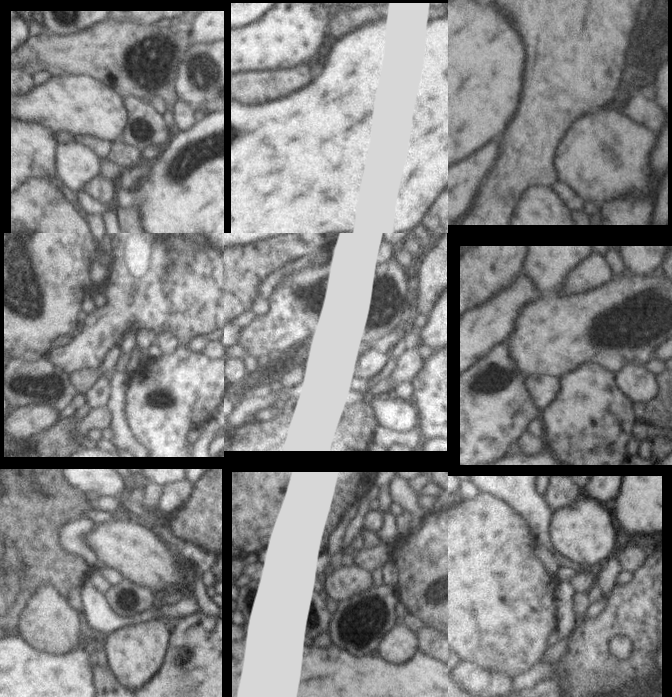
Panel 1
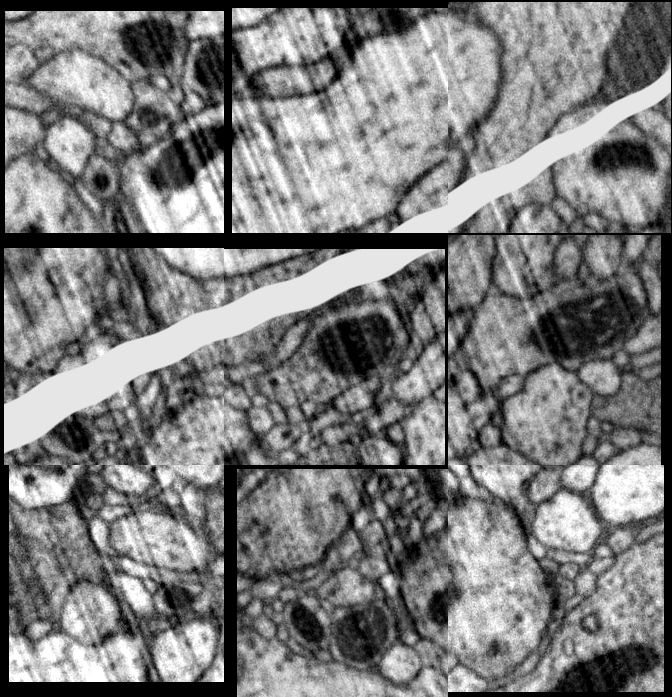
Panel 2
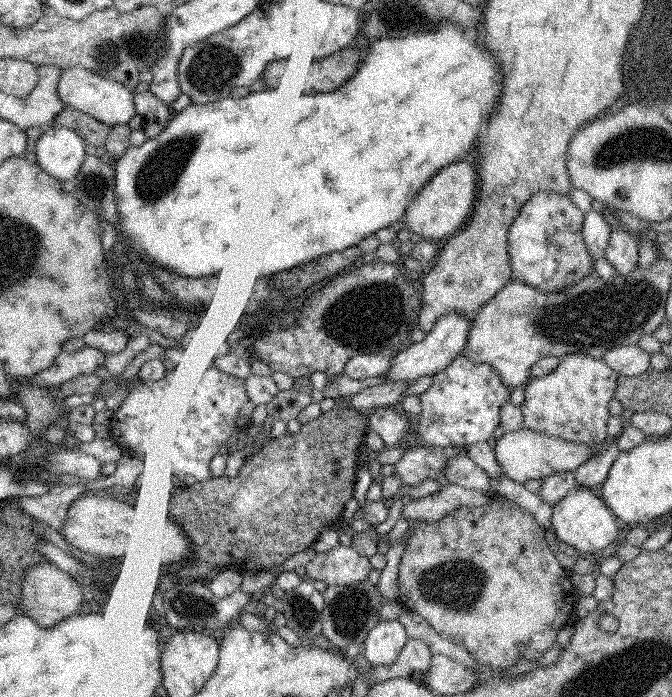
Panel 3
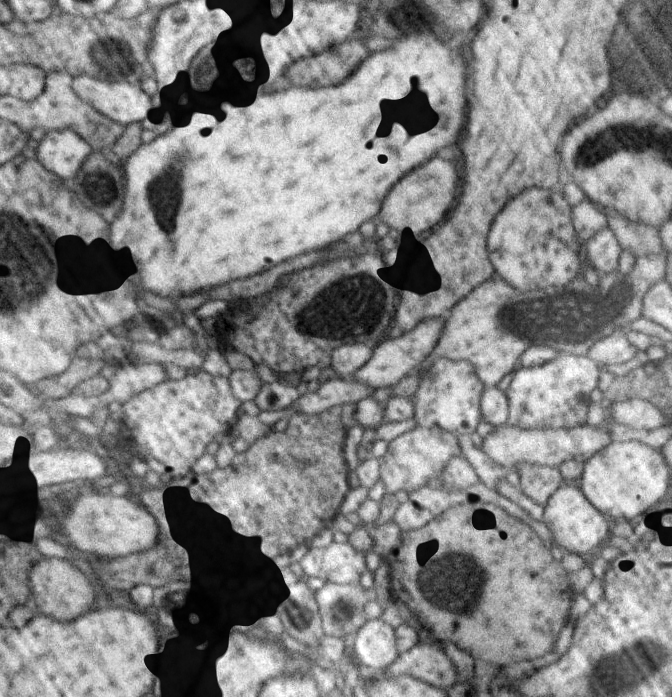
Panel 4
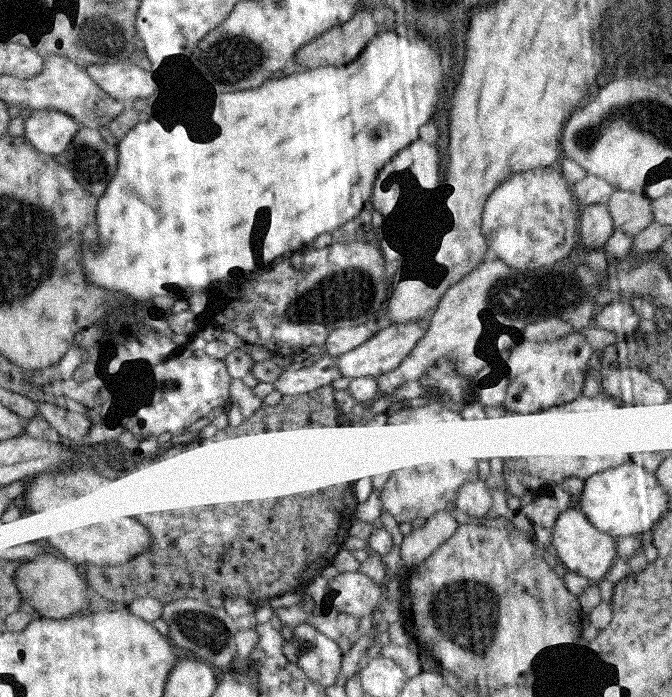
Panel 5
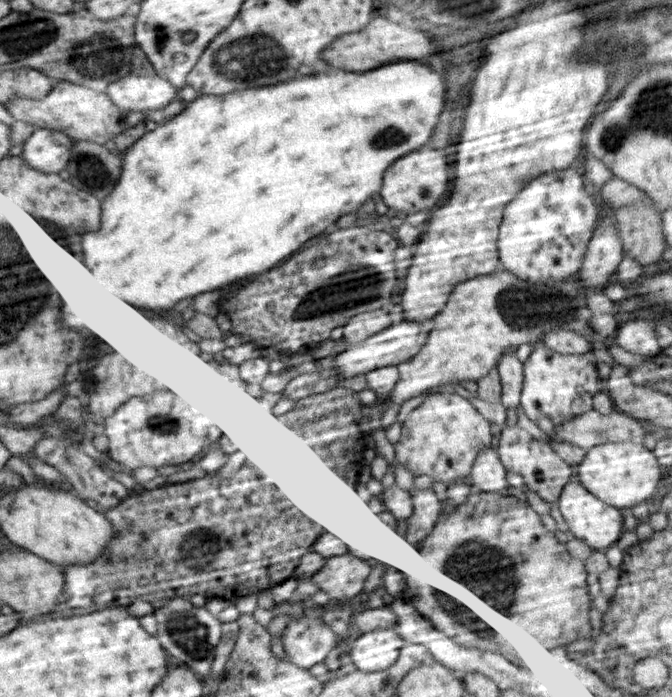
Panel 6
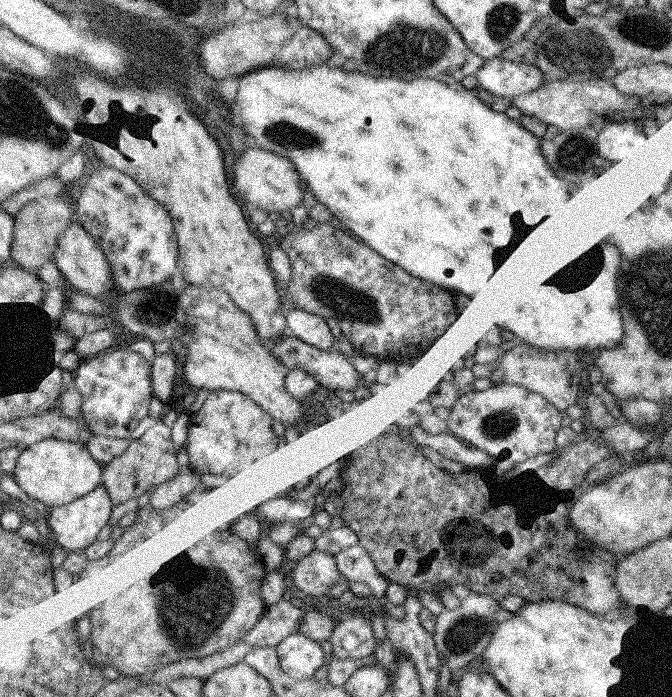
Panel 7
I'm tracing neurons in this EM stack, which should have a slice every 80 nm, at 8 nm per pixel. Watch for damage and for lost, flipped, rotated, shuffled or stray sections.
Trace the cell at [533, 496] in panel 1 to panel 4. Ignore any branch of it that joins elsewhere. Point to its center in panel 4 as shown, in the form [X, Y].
[510, 446]

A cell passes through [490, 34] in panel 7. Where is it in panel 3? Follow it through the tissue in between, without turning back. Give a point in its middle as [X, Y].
[208, 13]

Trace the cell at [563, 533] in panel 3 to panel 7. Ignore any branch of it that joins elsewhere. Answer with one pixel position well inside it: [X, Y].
[74, 526]

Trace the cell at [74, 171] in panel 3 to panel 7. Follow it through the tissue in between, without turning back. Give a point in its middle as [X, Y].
[620, 143]

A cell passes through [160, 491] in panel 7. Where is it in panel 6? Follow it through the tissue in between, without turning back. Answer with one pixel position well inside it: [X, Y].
[487, 472]

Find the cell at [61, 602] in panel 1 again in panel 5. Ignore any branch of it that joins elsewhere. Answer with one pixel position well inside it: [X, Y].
[56, 589]

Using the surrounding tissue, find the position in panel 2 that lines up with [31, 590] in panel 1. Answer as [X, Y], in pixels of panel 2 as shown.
[74, 592]

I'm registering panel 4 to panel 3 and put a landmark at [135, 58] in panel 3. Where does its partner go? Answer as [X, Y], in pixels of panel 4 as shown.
[143, 60]

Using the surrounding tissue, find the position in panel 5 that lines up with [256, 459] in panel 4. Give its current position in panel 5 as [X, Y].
[251, 430]

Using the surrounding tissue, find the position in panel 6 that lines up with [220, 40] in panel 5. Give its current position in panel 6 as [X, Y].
[232, 40]

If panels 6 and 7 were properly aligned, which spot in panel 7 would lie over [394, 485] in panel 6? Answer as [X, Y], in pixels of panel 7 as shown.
[302, 515]

